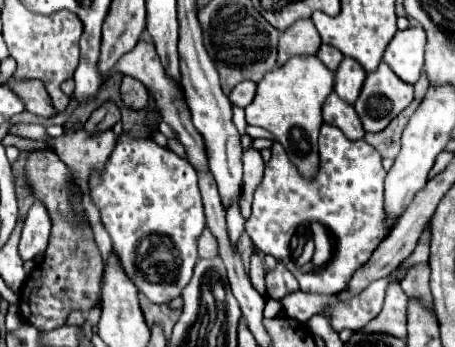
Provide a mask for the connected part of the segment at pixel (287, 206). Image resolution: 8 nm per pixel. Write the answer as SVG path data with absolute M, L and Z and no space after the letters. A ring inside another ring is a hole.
M323 124L319 132L319 158L321 158L321 168L315 178L315 182L305 180L297 168L289 162L285 156L285 150L281 144L273 142L273 156L265 166L265 176L259 188L255 190L255 200L253 200L253 214L247 220L247 234L251 236L253 244L271 256L275 256L297 280L303 292L315 292L315 294L337 294L345 290L349 278L353 272L365 264L371 256L371 252L379 246L379 240L387 234L385 228L385 214L383 214L383 180L385 180L385 170L381 166L381 156L377 150L371 148L365 140L351 142L343 136L343 132L331 124ZM313 224L323 224L327 230L329 242L331 242L331 254L329 260L323 266L313 266L313 252L315 252L315 242L313 242Z

